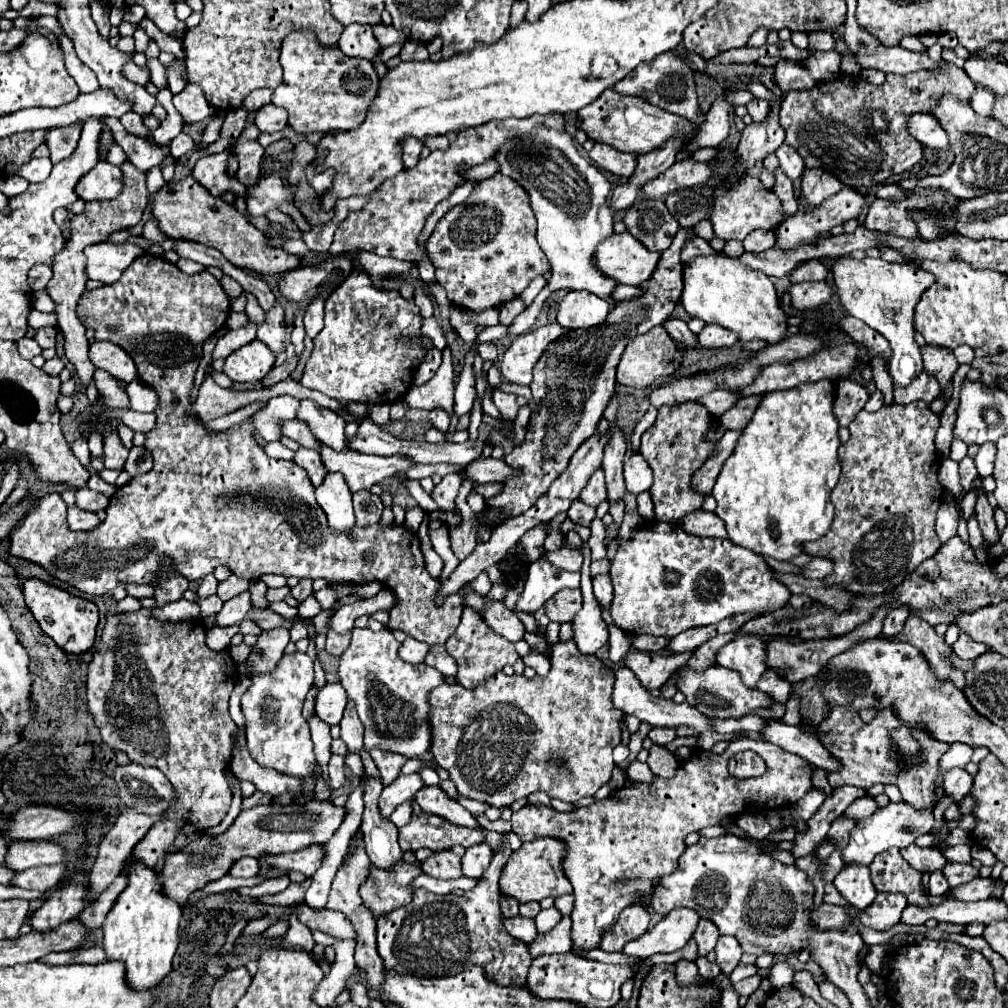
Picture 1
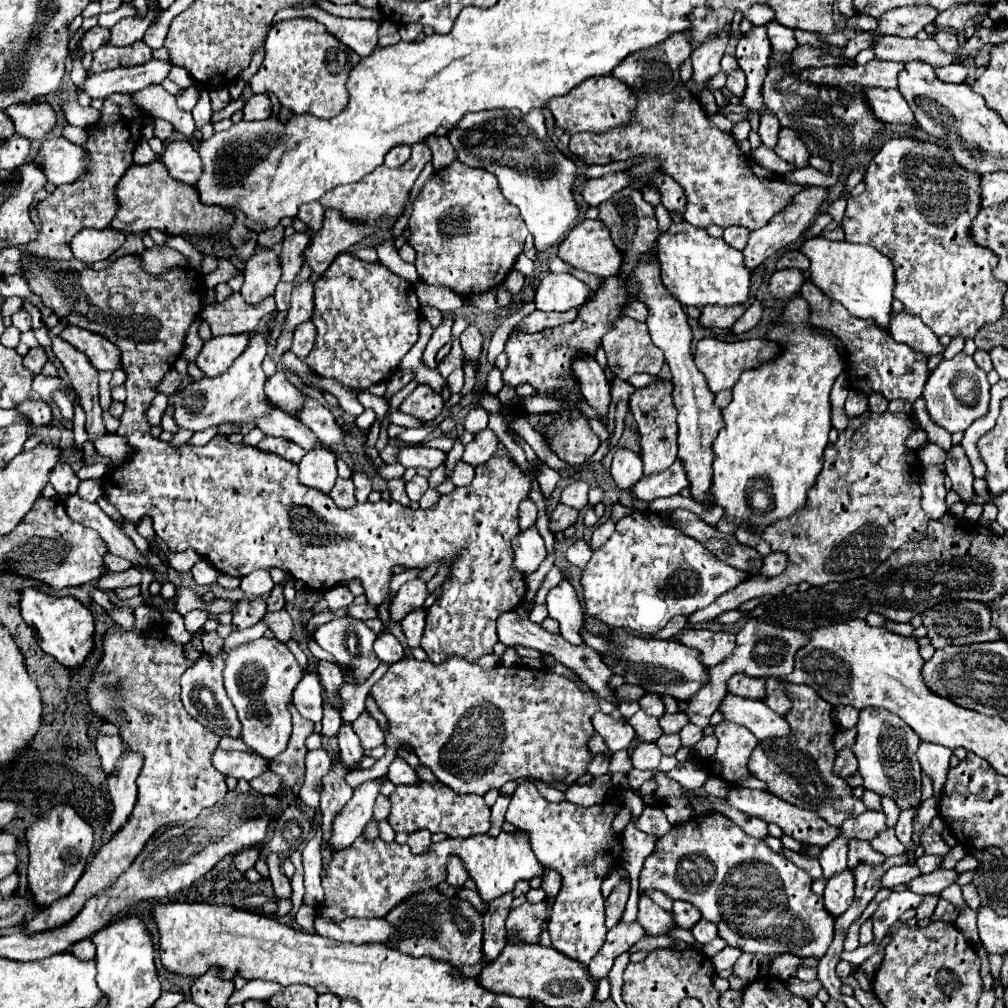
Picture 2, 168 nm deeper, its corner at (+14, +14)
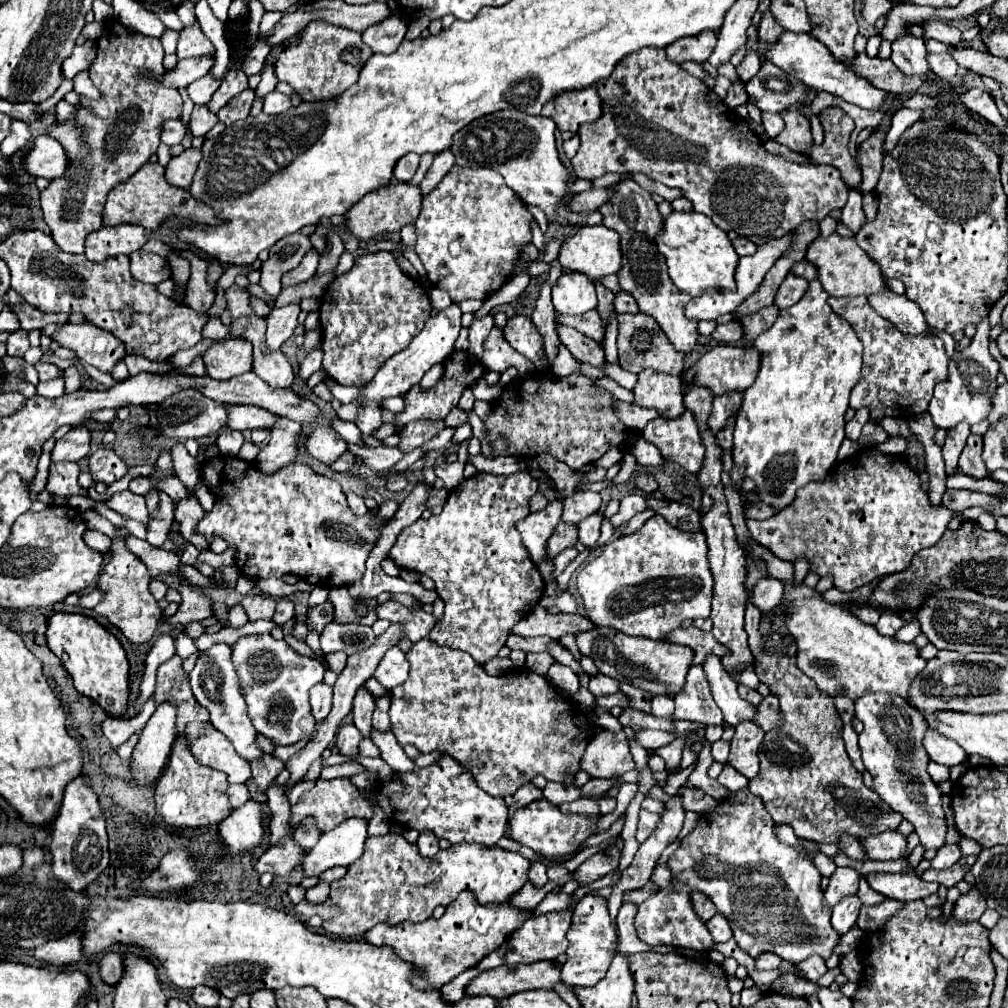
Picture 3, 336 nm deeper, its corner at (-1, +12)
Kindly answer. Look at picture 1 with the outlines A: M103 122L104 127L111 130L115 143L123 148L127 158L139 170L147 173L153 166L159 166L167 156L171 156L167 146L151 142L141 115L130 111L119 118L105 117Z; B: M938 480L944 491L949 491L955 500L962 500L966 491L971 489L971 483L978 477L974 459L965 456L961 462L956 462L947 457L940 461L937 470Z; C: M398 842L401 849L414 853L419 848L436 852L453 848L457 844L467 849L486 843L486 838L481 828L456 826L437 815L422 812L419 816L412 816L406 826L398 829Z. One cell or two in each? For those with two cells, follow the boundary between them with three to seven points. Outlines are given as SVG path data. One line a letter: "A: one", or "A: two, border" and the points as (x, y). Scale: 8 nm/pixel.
A: two, border (119, 118), (118, 121), (127, 132), (148, 136)
B: two, border (958, 463), (959, 482), (965, 491)
C: one

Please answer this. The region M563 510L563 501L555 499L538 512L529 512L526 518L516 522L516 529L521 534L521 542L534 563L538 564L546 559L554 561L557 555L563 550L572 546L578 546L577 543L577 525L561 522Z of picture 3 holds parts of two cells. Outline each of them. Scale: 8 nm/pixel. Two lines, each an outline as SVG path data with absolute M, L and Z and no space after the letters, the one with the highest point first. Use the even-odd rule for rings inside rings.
M555 499L538 512L529 512L526 518L516 522L521 542L534 563L546 561L547 542L556 526L561 522L563 501Z
M560 522L548 539L545 557L554 561L557 555L560 555L563 550L572 546L578 546L577 525Z

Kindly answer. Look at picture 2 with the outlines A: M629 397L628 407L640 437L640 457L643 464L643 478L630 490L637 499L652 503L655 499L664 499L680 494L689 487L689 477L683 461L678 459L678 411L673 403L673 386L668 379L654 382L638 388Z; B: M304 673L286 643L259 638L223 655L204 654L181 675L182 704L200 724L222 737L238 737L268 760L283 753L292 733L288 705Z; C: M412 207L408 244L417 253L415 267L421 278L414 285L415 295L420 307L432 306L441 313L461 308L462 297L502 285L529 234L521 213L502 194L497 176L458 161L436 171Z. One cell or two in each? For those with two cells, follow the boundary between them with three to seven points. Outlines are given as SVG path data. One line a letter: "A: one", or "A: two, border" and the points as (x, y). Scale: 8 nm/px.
A: two, border (677, 459), (668, 468), (659, 473), (644, 475)
B: two, border (223, 655), (223, 686), (226, 695), (235, 708), (237, 719), (241, 726), (239, 737)
C: two, border (421, 281), (449, 287), (461, 297)

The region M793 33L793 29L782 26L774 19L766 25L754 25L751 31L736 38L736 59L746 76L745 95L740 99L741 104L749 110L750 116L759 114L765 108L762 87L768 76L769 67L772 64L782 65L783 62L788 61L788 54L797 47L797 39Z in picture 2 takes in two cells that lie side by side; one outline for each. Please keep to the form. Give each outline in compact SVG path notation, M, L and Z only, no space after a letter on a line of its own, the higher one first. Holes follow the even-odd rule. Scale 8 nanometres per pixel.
M775 19L764 27L772 46L771 64L782 65L783 62L788 61L788 54L798 45L793 29L782 26Z
M754 25L751 31L736 38L736 59L746 76L745 95L741 104L750 116L765 108L762 87L771 64L772 46L764 25Z

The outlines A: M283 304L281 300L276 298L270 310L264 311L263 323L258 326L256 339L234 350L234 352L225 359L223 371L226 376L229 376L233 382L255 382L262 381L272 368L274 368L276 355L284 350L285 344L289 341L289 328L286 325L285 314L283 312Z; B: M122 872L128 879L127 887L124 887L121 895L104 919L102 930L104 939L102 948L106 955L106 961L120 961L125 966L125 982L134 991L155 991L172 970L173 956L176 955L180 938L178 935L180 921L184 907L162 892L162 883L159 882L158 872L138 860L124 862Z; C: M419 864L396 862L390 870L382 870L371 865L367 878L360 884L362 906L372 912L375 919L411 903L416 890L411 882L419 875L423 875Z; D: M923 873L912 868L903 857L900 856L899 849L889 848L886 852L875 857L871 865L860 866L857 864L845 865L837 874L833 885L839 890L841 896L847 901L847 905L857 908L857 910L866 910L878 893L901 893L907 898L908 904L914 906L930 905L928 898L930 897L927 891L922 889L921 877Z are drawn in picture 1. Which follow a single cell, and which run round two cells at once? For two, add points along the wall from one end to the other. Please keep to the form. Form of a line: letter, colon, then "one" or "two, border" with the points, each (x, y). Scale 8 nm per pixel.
A: two, border (256, 339), (262, 341), (275, 355)
B: one
C: one
D: two, border (869, 867), (870, 880), (877, 893)

